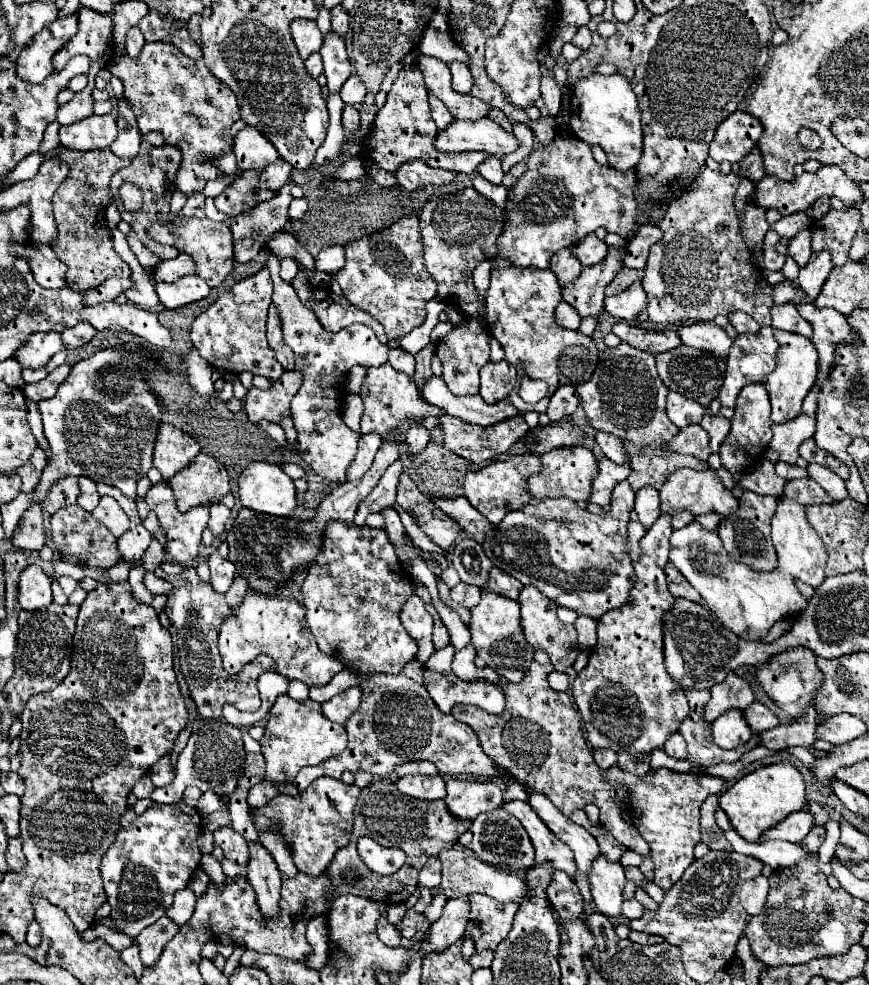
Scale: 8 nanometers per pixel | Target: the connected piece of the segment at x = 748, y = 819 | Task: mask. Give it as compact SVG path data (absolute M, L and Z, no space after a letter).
M790 761L764 765L744 775L730 789L720 793L720 807L726 811L730 823L746 841L758 841L762 831L774 827L790 813L806 807L802 773Z

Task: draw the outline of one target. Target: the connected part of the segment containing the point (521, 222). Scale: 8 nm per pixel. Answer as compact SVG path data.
M558 129L558 135L550 147L536 145L536 149L528 157L528 171L516 181L514 201L516 207L506 215L504 233L498 239L498 255L510 259L520 267L538 267L546 269L550 265L550 257L562 247L576 245L588 233L604 227L610 233L620 237L634 235L638 225L638 199L634 189L638 187L636 169L630 171L614 171L608 165L598 165L592 157L590 145L582 143L572 135L570 129Z

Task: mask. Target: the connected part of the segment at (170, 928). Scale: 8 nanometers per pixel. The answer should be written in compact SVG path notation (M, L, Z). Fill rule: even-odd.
M166 915L162 919L158 919L158 923L154 923L154 927L146 927L146 931L142 931L142 935L136 937L136 943L140 947L142 963L144 965L154 965L154 961L162 953L164 945L178 931L180 931L180 927L170 917L166 917Z

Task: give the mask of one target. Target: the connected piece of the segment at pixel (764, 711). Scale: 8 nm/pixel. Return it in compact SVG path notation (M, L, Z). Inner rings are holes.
M758 701L750 703L750 707L746 707L742 713L744 713L744 719L748 721L752 733L762 733L762 731L774 729L778 725L778 717Z

